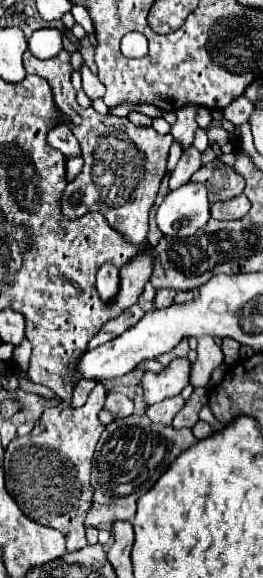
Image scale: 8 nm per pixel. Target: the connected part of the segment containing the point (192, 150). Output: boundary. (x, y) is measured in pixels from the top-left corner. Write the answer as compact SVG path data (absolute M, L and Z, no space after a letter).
M192 145L192 147L186 147L176 169L172 171L172 177L170 177L170 189L178 189L180 185L188 183L190 177L202 167L202 153Z

